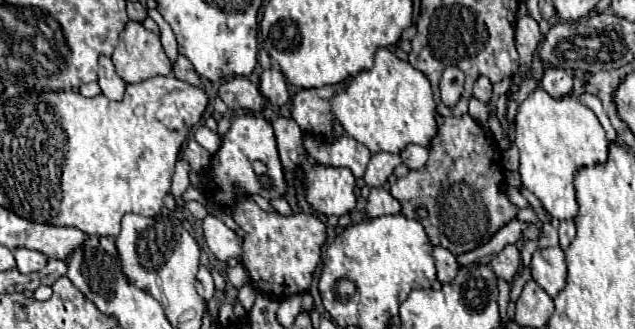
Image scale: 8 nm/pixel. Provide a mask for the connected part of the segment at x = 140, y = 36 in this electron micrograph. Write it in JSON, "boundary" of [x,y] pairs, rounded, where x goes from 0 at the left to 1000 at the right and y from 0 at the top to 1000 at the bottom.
{"boundary":[[[198,67],[189,97],[186,134],[176,164],[183,225],[208,255],[224,249],[239,231],[265,231],[271,219],[271,188],[255,152],[252,116],[233,97],[220,67]]]}

